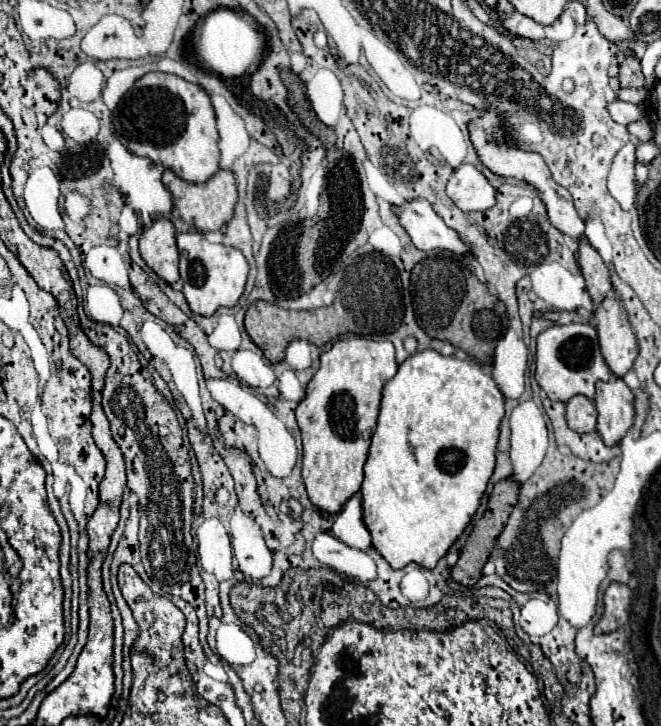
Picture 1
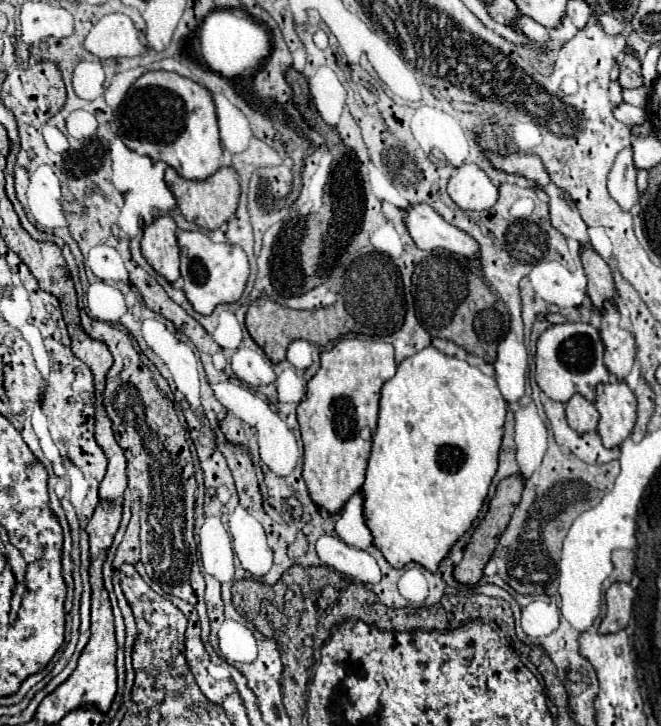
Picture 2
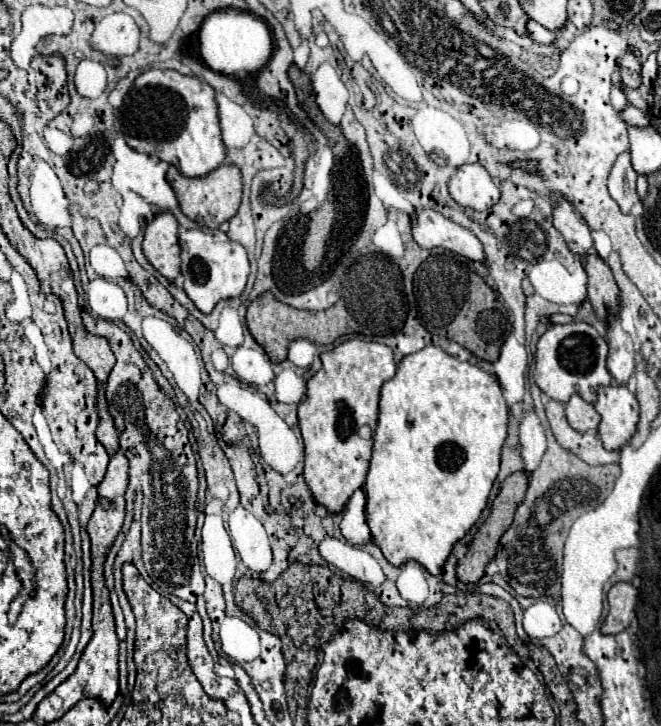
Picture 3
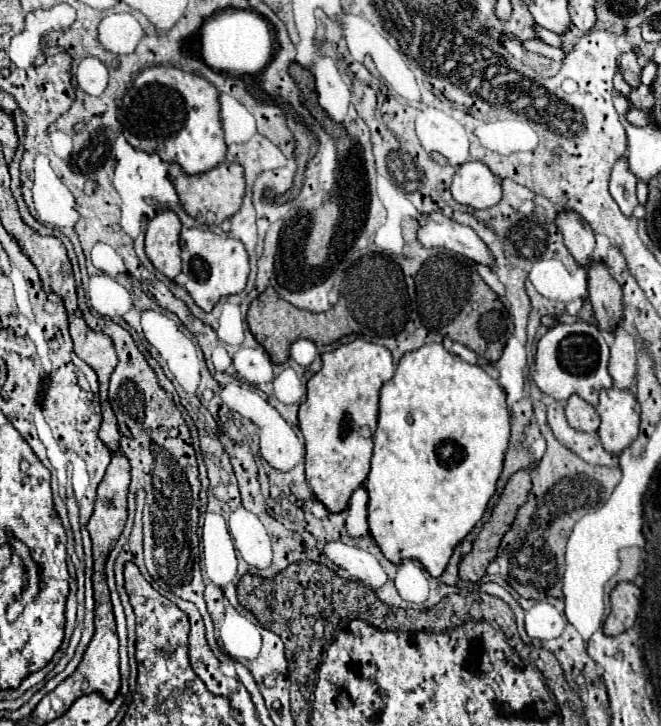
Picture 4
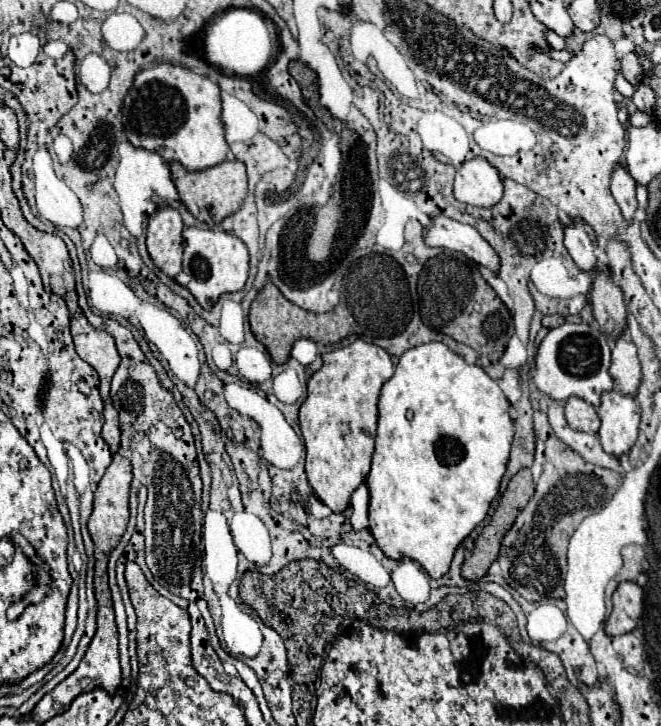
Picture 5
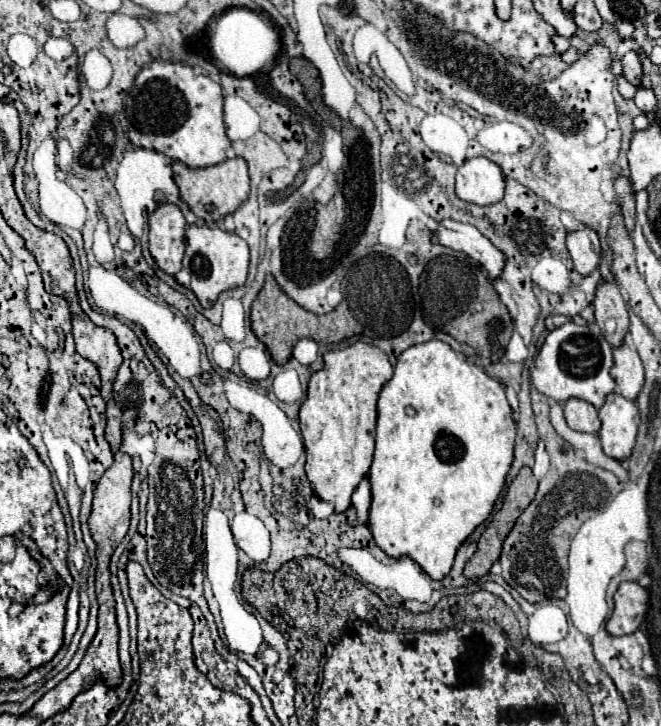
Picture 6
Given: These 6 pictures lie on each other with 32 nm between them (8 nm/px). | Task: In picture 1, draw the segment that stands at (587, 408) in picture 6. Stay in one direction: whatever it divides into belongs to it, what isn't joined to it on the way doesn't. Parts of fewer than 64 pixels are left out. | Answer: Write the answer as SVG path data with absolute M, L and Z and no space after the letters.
M572 396L566 404L566 420L574 432L594 432L596 430L594 402L584 396Z

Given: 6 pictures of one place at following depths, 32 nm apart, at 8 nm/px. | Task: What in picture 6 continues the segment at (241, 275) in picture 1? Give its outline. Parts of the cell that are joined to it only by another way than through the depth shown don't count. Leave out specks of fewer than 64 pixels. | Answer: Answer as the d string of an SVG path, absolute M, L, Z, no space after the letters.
M188 226L186 228L186 254L184 254L184 270L190 272L190 288L198 296L204 308L212 308L218 294L242 286L248 274L250 250L248 244L234 232L226 232L210 226Z

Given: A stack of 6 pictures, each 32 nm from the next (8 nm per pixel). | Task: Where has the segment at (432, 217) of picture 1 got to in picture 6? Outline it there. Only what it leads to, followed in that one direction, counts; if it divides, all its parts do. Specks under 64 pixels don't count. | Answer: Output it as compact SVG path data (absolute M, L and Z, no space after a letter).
M442 220L440 228L434 232L434 242L468 254L480 262L488 270L488 276L494 280L500 278L504 270L504 254L472 224Z

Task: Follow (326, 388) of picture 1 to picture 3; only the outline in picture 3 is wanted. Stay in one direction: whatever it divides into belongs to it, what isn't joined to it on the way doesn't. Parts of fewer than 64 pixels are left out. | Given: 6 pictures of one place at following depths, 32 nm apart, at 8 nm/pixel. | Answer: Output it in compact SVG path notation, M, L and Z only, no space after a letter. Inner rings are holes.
M361 336L324 352L320 358L322 370L308 380L306 400L298 406L306 446L304 478L318 504L326 506L328 512L342 512L348 498L364 486L372 454L372 432L378 420L380 388L396 374L396 364L392 348ZM366 428L370 436L364 434Z

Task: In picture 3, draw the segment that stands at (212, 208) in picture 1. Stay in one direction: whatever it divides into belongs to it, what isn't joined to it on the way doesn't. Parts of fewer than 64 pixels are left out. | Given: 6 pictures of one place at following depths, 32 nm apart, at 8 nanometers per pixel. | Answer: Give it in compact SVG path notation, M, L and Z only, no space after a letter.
M222 164L220 168L212 170L208 176L200 176L200 178L182 176L176 166L170 166L168 168L168 182L172 184L172 188L178 196L182 212L190 220L200 222L200 226L218 228L222 222L230 220L238 212L238 206L242 200L242 174L240 174L240 168L236 168L234 164Z

